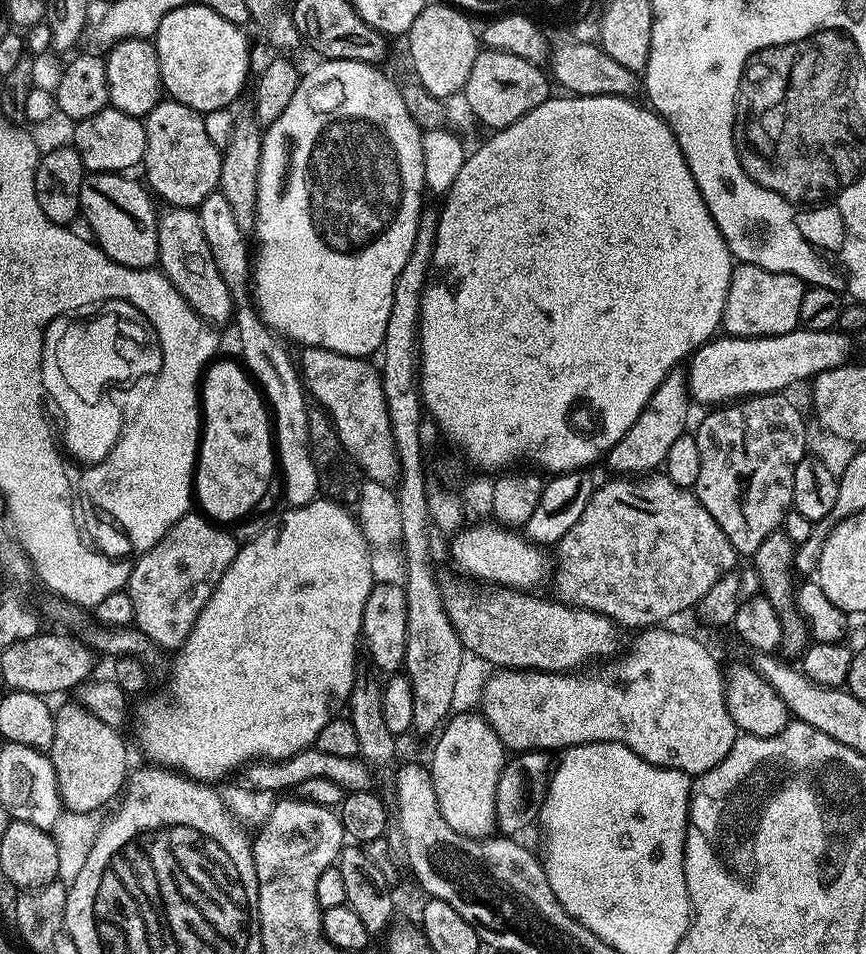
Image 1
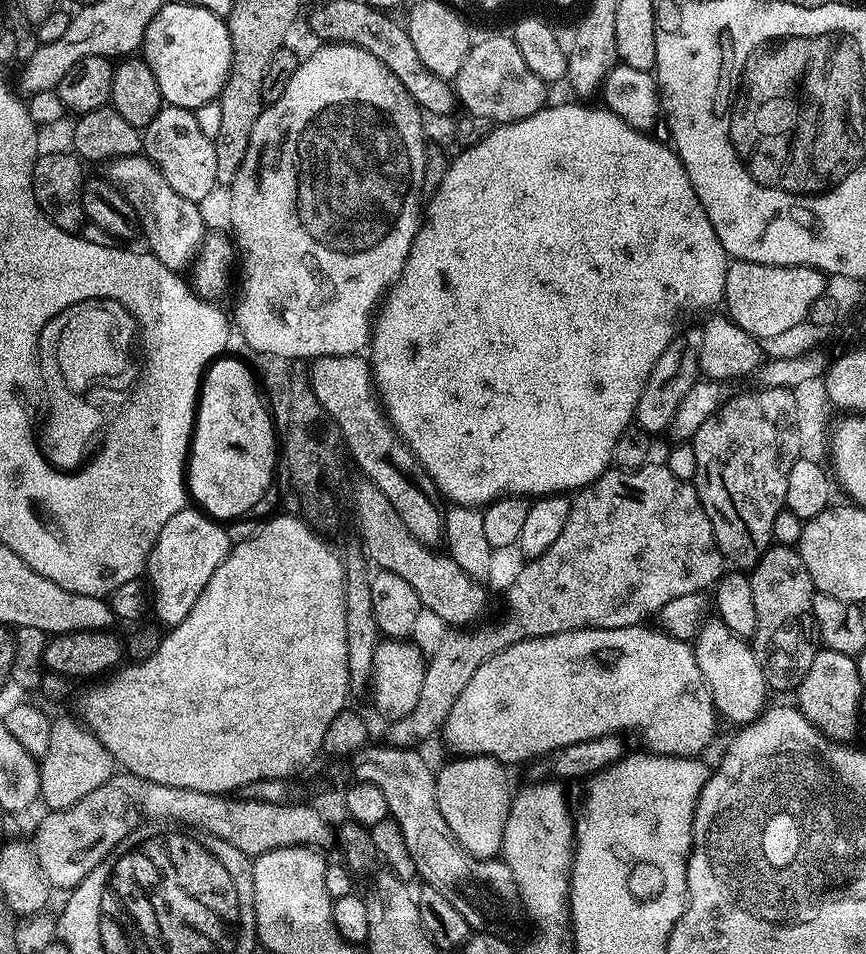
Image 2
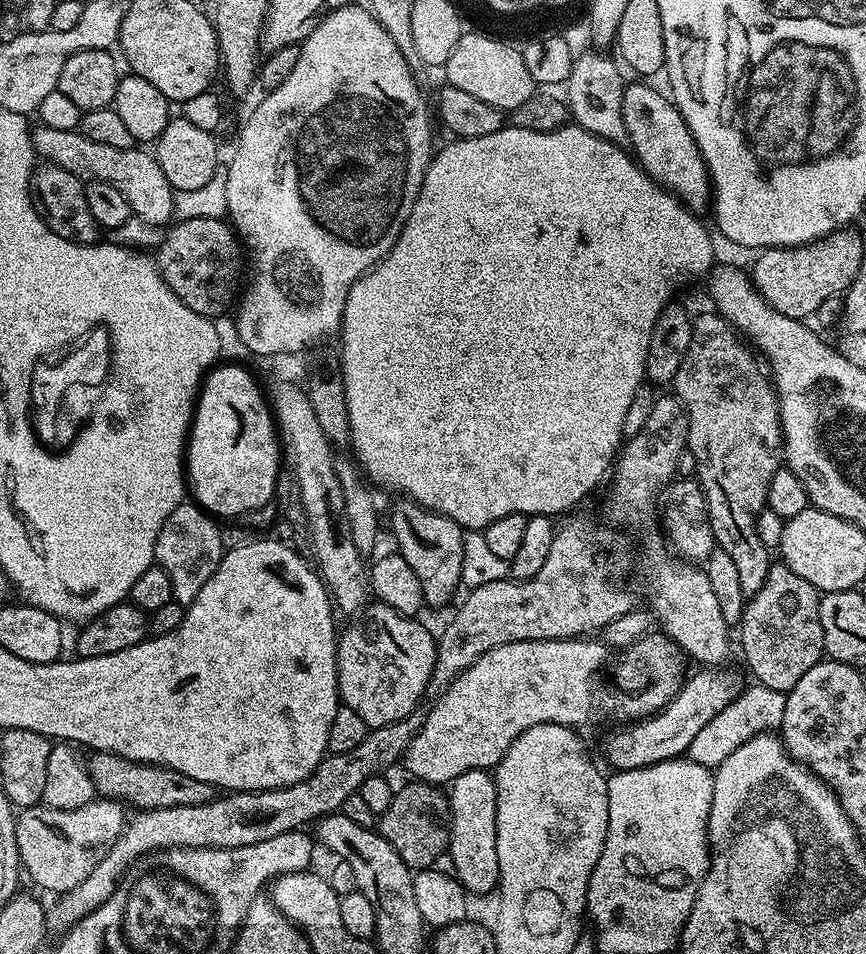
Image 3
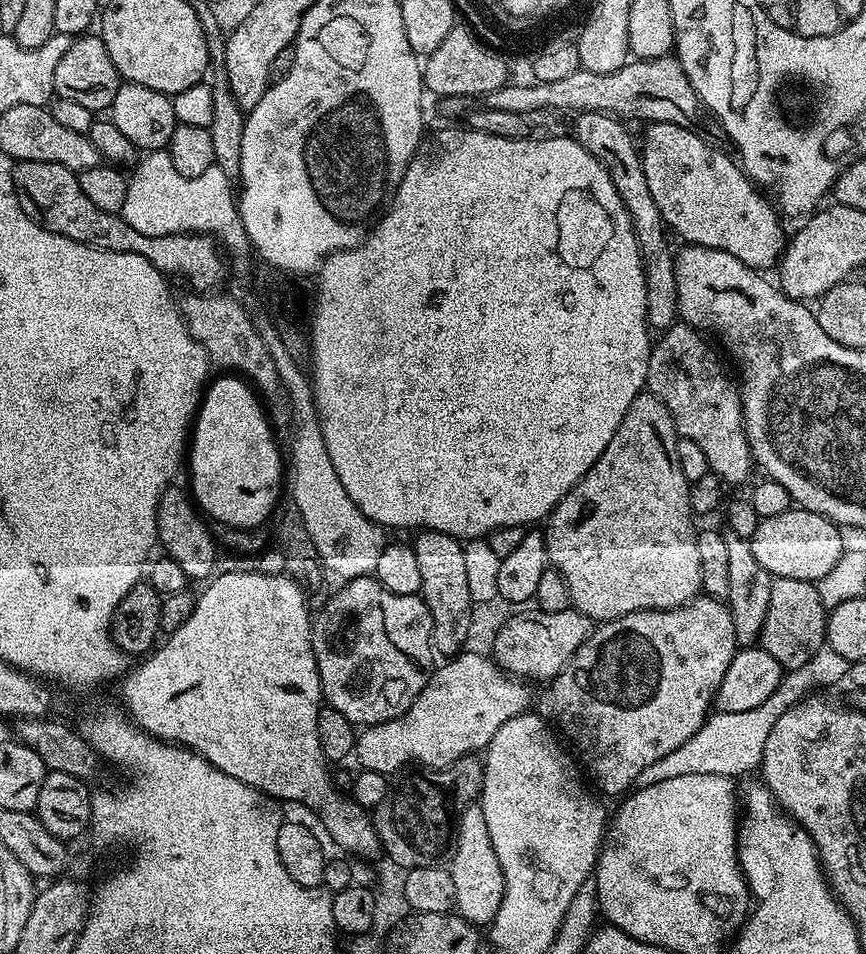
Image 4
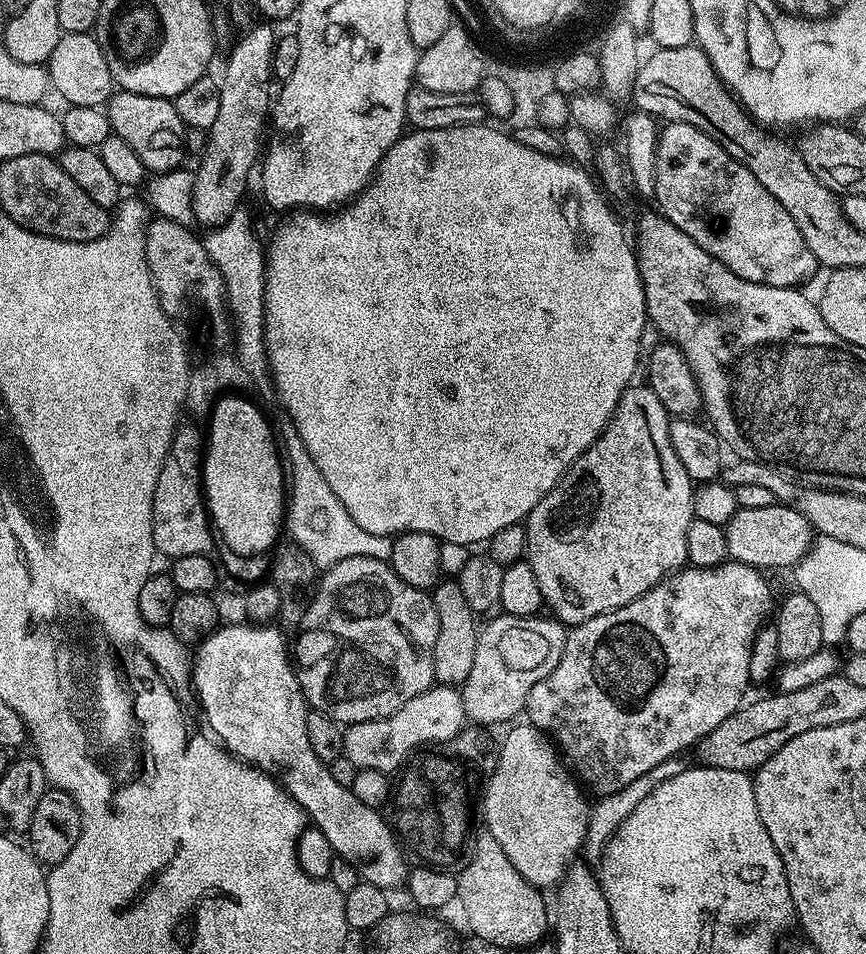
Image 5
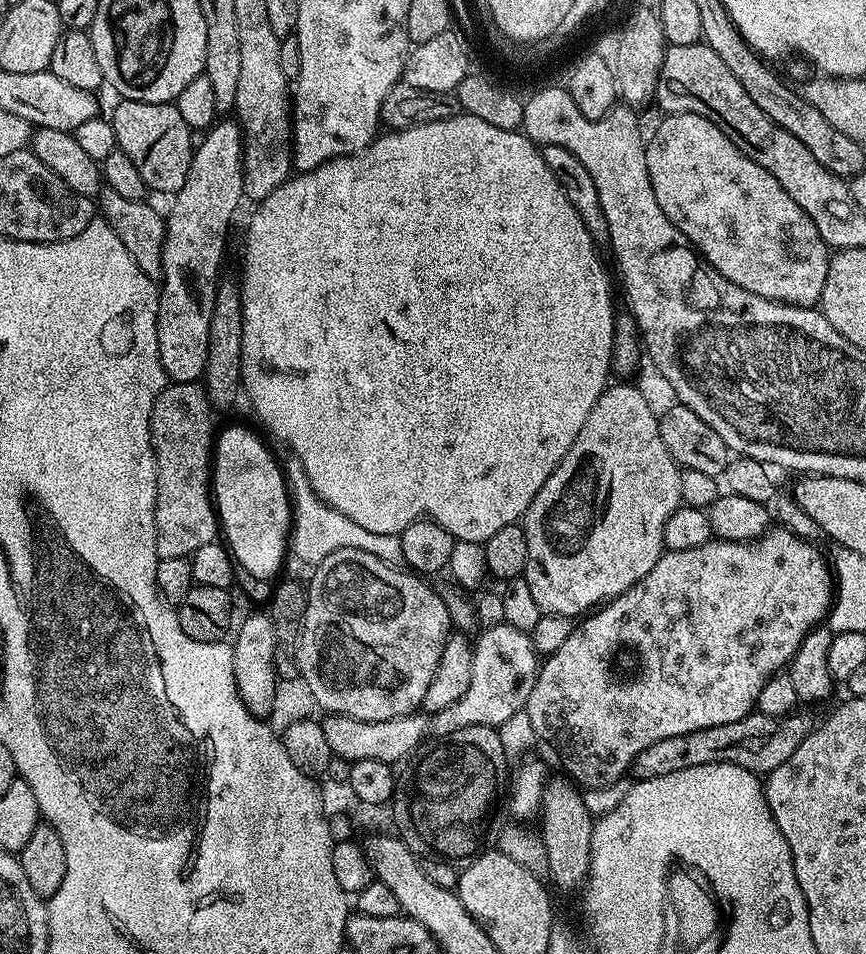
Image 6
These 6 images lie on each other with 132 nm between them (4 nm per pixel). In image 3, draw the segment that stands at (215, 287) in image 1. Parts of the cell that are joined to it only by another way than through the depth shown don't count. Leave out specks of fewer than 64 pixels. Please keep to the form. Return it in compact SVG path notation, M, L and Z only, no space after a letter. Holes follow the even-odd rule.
M36 126L31 129L30 137L35 155L41 161L62 166L62 170L70 170L70 174L74 174L79 180L97 180L114 186L114 190L118 190L122 193L122 198L126 198L133 217L149 226L164 226L173 219L174 190L170 182L166 182L166 174L162 174L162 166L158 166L151 151L143 152L140 149L143 147L140 146L118 150L118 146L105 146L93 142L78 130L71 132Z

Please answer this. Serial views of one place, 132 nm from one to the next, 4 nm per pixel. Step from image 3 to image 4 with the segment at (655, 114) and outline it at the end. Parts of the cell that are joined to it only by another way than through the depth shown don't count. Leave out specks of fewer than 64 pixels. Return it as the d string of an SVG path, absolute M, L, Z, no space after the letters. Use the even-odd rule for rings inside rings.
M652 122L645 128L648 129L644 132L640 161L646 170L646 186L650 186L650 195L654 198L665 225L675 235L677 232L688 244L701 244L704 248L717 248L726 254L734 254L738 262L757 270L768 270L764 268L770 267L771 264L773 267L784 254L786 232L784 236L777 209L761 195L757 185L748 179L739 163L731 155L728 157L722 149L707 144L699 136L699 131L670 122Z

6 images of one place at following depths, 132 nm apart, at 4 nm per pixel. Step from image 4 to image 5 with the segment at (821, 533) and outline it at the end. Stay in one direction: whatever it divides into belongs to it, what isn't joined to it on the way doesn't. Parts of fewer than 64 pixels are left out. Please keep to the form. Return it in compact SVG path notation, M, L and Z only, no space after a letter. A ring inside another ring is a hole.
M779 502L761 506L758 510L737 507L734 518L724 525L728 555L735 563L748 564L752 568L795 569L800 559L808 553L814 539L814 529L798 509Z

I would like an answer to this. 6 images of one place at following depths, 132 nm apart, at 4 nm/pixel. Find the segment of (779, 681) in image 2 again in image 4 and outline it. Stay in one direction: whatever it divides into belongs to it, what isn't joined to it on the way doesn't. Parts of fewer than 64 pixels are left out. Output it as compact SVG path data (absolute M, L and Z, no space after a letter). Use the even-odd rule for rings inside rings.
M785 576L773 579L770 607L766 610L766 622L762 626L762 634L758 641L759 647L768 651L770 658L777 660L781 668L785 670L806 666L806 662L810 662L810 658L814 658L814 654L818 654L818 650L826 644L826 632L818 632L818 628L814 628L814 624L810 624L808 620L802 622L804 620L802 612L806 612L806 608L802 610L802 604L798 604L798 581L800 581L800 586L804 586L800 588L802 596L808 594L810 600L818 602L818 608L825 608L820 597L820 589L813 581Z

